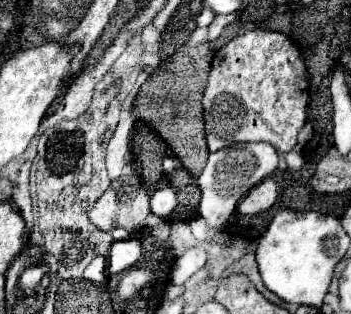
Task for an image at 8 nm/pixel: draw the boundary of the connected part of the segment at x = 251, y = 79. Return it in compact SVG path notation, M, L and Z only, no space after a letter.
M251 30L233 38L213 58L209 84L203 94L205 132L209 150L215 152L235 142L269 142L277 150L289 152L297 144L297 134L307 120L307 100L309 100L307 88L309 82L301 52L285 34L269 30Z

